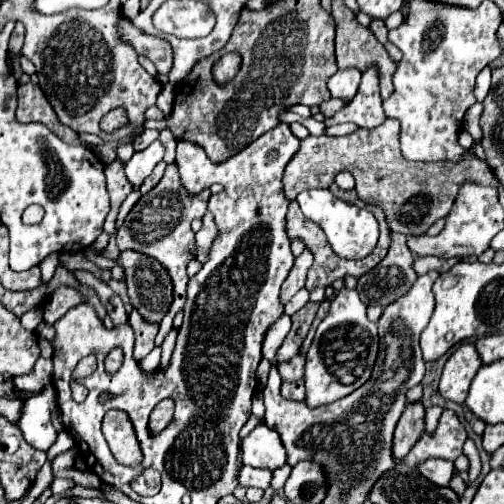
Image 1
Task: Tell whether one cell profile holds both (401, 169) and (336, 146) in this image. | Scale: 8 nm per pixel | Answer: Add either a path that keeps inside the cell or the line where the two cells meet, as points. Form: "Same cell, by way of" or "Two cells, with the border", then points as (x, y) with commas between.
Same cell, by way of (369, 158)

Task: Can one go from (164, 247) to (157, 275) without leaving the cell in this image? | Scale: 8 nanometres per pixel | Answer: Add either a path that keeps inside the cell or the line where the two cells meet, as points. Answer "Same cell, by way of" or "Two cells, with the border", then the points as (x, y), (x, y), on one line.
Two cells, with the border (121, 252), (125, 250), (138, 251), (138, 253), (143, 253), (157, 259), (168, 270), (173, 281), (174, 300), (170, 310), (166, 313), (159, 326)

